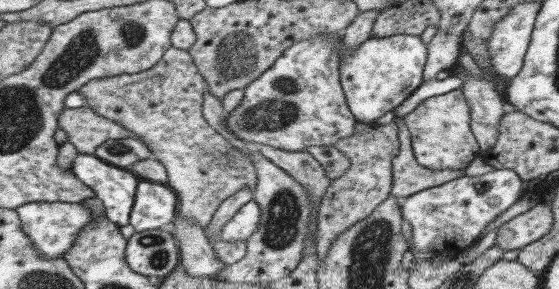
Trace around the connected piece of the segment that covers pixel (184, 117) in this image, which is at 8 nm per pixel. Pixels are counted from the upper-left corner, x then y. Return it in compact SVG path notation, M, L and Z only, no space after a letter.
M170 46L152 67L131 74L120 74L107 78L90 79L76 89L84 98L84 105L94 113L110 119L139 137L156 161L164 168L167 180L164 182L177 195L177 213L180 218L192 221L202 230L214 216L220 203L244 186L256 189L256 177L249 159L227 144L202 117L202 95L204 79L186 50Z

